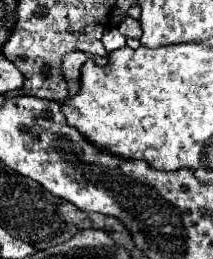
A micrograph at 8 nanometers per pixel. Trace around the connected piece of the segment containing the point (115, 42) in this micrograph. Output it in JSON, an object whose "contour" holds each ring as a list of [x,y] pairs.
{"contour":[[[114,26],[114,28],[108,28],[108,30],[106,30],[102,42],[104,42],[104,48],[106,48],[108,52],[114,52],[114,50],[126,46],[126,36],[122,36],[122,32],[118,32],[118,28]]]}

